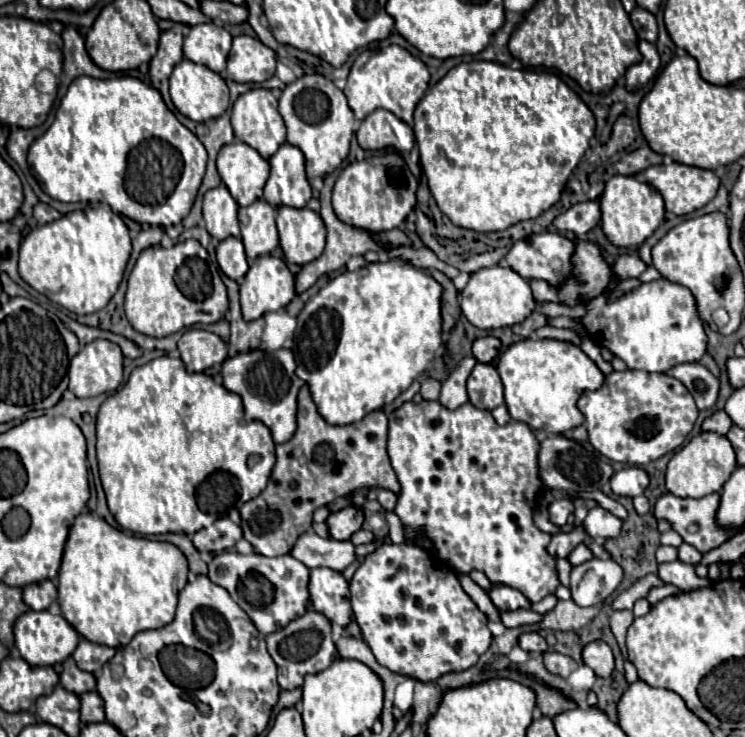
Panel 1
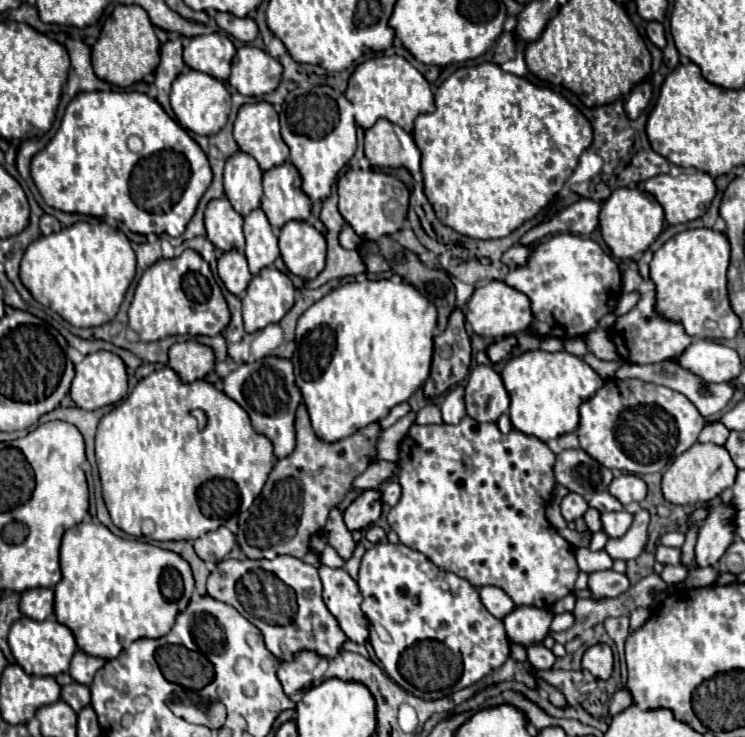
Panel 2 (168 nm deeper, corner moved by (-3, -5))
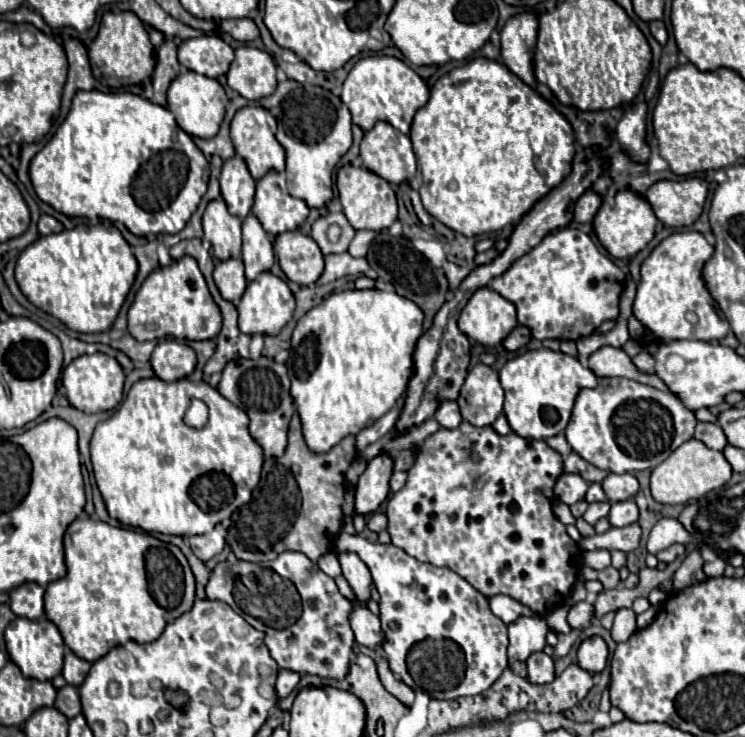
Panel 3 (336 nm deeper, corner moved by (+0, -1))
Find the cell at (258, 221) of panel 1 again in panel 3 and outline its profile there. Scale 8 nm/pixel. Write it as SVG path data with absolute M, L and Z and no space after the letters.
M251 212L243 220L243 264L247 280L257 278L257 274L269 270L275 262L273 242L269 234L263 230L261 222Z

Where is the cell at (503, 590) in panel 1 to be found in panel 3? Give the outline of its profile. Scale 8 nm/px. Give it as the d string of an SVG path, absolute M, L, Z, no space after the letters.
M519 616L509 626L509 660L519 656L527 660L529 654L543 650L545 636L549 632L547 620L543 616Z

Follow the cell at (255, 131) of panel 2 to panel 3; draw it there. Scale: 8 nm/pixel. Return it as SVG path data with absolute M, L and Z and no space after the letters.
M245 106L245 108L237 110L237 114L231 120L233 146L235 146L237 154L247 162L249 172L255 180L259 180L265 172L269 172L273 168L281 170L281 172L285 170L285 150L275 138L275 128L277 128L275 118L269 114L269 110L265 110L261 106Z

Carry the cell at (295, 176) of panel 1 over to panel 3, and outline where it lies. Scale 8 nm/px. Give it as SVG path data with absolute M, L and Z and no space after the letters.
M269 170L257 182L253 214L267 234L277 236L285 230L297 230L309 216L309 206L303 200L289 196L283 174Z

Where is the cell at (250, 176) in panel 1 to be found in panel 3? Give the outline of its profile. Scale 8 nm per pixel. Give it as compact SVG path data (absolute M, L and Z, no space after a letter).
M233 156L225 160L221 170L221 194L225 192L225 202L229 212L245 218L253 206L255 196L255 180L241 156Z

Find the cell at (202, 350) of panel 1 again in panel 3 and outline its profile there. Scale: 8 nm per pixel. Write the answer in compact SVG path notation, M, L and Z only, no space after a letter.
M163 340L155 346L151 366L165 382L187 378L197 366L197 352L181 340Z

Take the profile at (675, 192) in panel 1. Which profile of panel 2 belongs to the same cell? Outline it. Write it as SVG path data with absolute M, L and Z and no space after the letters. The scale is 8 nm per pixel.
M690 170L682 172L680 176L670 176L670 174L658 174L650 180L646 180L646 192L656 198L656 202L664 210L664 218L668 224L684 224L690 220L696 220L706 214L714 194L716 194L716 184L706 172Z

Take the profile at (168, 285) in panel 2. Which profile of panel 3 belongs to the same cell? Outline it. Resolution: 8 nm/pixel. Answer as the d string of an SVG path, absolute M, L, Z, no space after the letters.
M183 256L171 266L153 270L135 294L127 320L129 334L139 342L157 340L163 336L173 336L177 340L207 340L219 334L223 322L221 310L215 304L193 256Z

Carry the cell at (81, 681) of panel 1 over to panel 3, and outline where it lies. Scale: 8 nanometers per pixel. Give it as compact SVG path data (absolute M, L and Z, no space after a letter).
M63 686L61 690L57 690L57 700L55 700L55 708L61 710L67 718L73 718L81 712L81 700L79 700L79 690L77 686Z

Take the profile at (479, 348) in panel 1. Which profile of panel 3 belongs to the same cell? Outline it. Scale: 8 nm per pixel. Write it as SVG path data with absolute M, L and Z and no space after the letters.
M517 326L517 328L501 342L501 346L503 346L505 350L517 350L517 348L521 348L523 344L527 344L529 338L531 338L529 330L525 330L525 326Z

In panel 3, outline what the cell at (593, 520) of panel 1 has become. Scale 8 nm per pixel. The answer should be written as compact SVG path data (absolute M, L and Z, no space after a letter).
M625 500L625 502L611 502L611 512L607 516L609 524L619 528L619 526L627 526L627 524L633 524L637 522L639 518L639 510L637 510L637 504L631 502L631 500Z

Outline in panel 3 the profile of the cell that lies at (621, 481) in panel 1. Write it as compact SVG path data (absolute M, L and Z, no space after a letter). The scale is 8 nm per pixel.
M609 474L603 482L603 490L611 502L629 500L639 492L639 482L633 474Z

